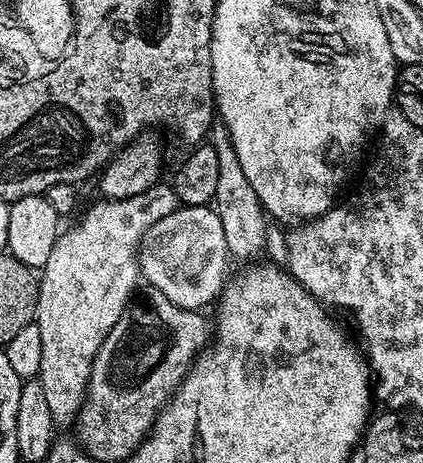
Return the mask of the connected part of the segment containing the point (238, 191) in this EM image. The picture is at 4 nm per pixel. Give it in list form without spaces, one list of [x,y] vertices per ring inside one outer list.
[[[218,119],[210,126],[208,143],[216,147],[216,156],[220,166],[219,179],[217,179],[216,195],[212,205],[220,217],[221,226],[224,227],[227,239],[227,251],[229,256],[236,262],[250,263],[254,257],[266,248],[266,226],[268,224],[267,214],[262,208],[260,199],[256,199],[256,191],[252,191],[252,183],[244,175],[240,168],[240,159],[236,159],[236,147],[232,147],[232,139],[228,127]]]

